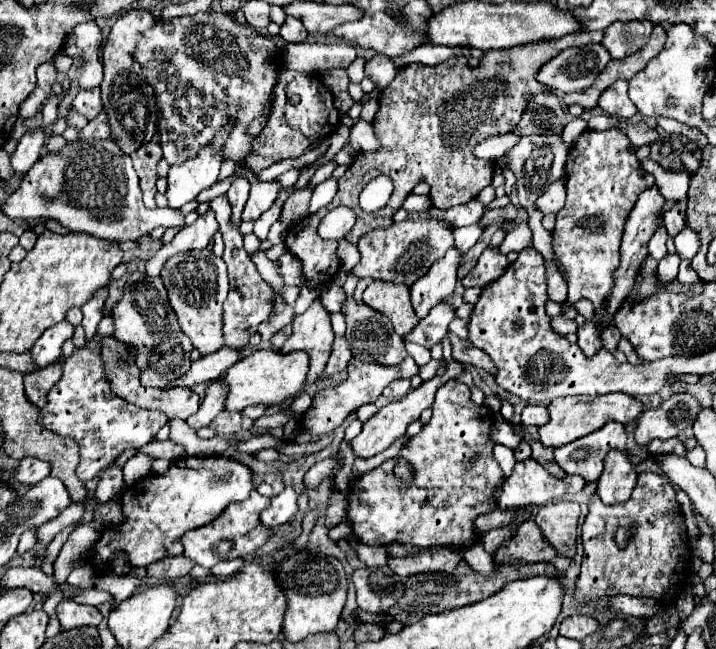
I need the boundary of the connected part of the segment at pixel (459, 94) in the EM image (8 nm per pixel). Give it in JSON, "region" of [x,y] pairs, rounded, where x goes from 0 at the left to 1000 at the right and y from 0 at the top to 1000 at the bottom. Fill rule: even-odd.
{"region":[[[816,46],[816,49],[807,49],[807,52],[788,55],[782,62],[749,65],[749,68],[735,68],[735,71],[709,74],[709,77],[687,77],[687,80],[679,80],[673,86],[673,96],[670,96],[668,105],[656,105],[654,92],[648,86],[634,86],[634,89],[612,99],[612,102],[573,99],[573,102],[559,105],[553,120],[547,123],[547,129],[534,139],[531,154],[528,154],[531,166],[528,166],[525,182],[520,188],[525,213],[531,216],[534,228],[528,234],[500,237],[494,243],[486,265],[472,277],[472,284],[475,284],[472,299],[461,311],[461,314],[486,314],[486,320],[492,320],[497,327],[497,345],[486,357],[486,373],[500,376],[506,361],[511,361],[522,351],[531,351],[531,348],[545,348],[547,330],[556,320],[561,320],[564,305],[575,296],[575,290],[584,280],[598,280],[603,287],[603,296],[601,296],[603,314],[609,320],[617,320],[617,324],[640,317],[640,314],[651,314],[654,308],[662,308],[668,302],[668,296],[687,280],[687,268],[690,268],[690,250],[662,243],[662,237],[659,237],[662,225],[668,219],[684,213],[684,210],[698,210],[698,206],[715,203],[723,194],[726,179],[735,169],[737,151],[743,145],[751,145],[751,142],[768,142],[760,129],[749,126],[749,111],[754,108],[754,99],[774,89],[777,83],[782,83],[793,71],[830,68],[830,65],[838,65],[841,55],[844,55],[844,49],[818,49]],[[531,268],[539,268],[539,271],[547,274],[550,299],[545,302],[545,311],[531,327],[508,327],[500,317],[500,302],[506,296],[506,287],[511,287],[520,274],[525,274]]]}

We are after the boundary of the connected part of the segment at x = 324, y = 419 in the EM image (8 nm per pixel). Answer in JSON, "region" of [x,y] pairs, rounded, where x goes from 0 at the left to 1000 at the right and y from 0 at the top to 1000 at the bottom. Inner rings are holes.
{"region":[[[573,549],[561,561],[556,561],[553,567],[531,567],[528,561],[514,561],[514,558],[492,552],[486,558],[486,582],[483,582],[483,589],[478,589],[472,595],[458,595],[458,598],[447,601],[444,607],[439,607],[436,626],[419,644],[419,659],[422,659],[422,666],[430,666],[433,672],[458,669],[466,659],[472,659],[503,626],[525,619],[525,613],[534,607],[534,601],[542,595],[542,589],[547,589],[553,582],[575,582],[581,576],[584,576],[584,564],[578,561],[578,555]]]}

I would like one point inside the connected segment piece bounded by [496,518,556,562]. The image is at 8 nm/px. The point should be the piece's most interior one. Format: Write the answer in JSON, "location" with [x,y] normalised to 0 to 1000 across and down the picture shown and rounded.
{"location":[735,838]}

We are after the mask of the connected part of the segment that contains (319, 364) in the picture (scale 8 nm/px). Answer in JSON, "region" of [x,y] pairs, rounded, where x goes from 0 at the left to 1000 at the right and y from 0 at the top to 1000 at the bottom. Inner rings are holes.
{"region":[[[447,462],[419,487],[408,493],[408,515],[391,536],[394,545],[422,539],[433,552],[433,570],[427,579],[427,592],[439,592],[453,573],[455,555],[461,549],[461,533],[466,524],[466,508],[461,499],[461,484],[453,481]]]}

